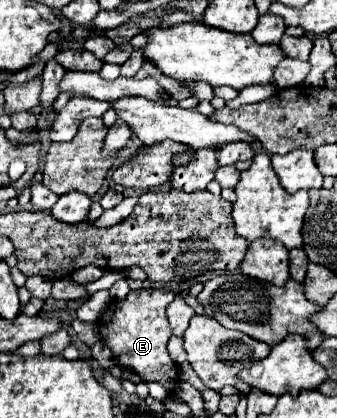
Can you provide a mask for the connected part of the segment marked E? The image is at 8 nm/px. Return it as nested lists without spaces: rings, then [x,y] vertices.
[[[134,290],[126,296],[126,300],[112,300],[98,324],[100,338],[112,350],[118,366],[140,374],[148,382],[162,384],[168,392],[174,392],[178,384],[178,368],[166,350],[168,338],[172,336],[166,318],[166,306],[172,300],[174,292],[170,290]]]

